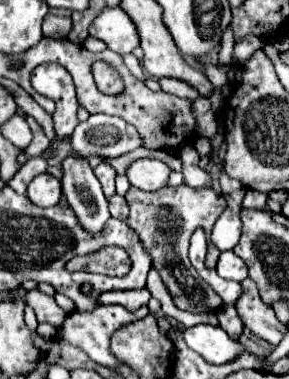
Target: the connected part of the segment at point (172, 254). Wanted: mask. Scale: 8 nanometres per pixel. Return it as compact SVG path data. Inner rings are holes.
M130 186L126 192L126 200L130 206L130 216L126 224L140 236L146 252L150 252L152 266L158 270L162 282L172 294L174 304L180 310L188 312L214 312L222 306L222 298L206 284L194 270L188 260L188 246L192 232L202 226L210 236L214 222L226 210L226 198L212 188L162 188L156 192L142 192L140 188Z

